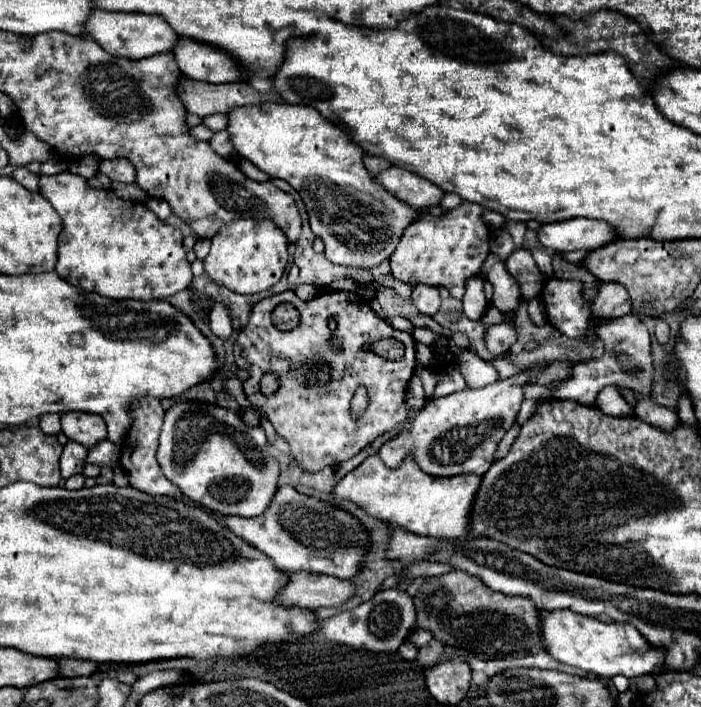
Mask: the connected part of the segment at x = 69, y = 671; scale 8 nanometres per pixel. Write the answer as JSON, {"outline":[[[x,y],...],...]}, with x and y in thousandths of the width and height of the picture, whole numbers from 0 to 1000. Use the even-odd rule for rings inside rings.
{"outline":[[[84,934],[87,936],[87,953],[96,956],[96,959],[104,959],[104,956],[130,956],[141,948],[141,939],[138,936],[113,936],[113,934]]]}

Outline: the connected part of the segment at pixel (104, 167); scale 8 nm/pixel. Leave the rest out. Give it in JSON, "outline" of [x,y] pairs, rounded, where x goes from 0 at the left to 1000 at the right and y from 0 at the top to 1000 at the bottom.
{"outline":[[[164,223],[164,226],[144,226],[141,232],[141,243],[150,246],[155,255],[161,257],[193,257],[193,238],[184,226],[178,223]]]}

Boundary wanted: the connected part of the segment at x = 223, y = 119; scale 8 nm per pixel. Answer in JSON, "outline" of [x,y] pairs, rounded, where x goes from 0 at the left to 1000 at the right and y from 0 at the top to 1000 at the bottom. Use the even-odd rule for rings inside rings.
{"outline":[[[304,161],[304,164],[295,164],[290,170],[290,175],[298,178],[304,187],[312,187],[312,184],[324,181],[324,164],[321,161]]]}

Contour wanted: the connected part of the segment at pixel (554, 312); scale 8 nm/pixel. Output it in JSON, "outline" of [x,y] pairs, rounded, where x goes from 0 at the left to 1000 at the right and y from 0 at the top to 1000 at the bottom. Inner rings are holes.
{"outline":[[[786,393],[772,421],[777,427],[780,453],[789,464],[812,478],[832,478],[840,470],[843,441],[832,421],[832,402],[817,396]]]}

